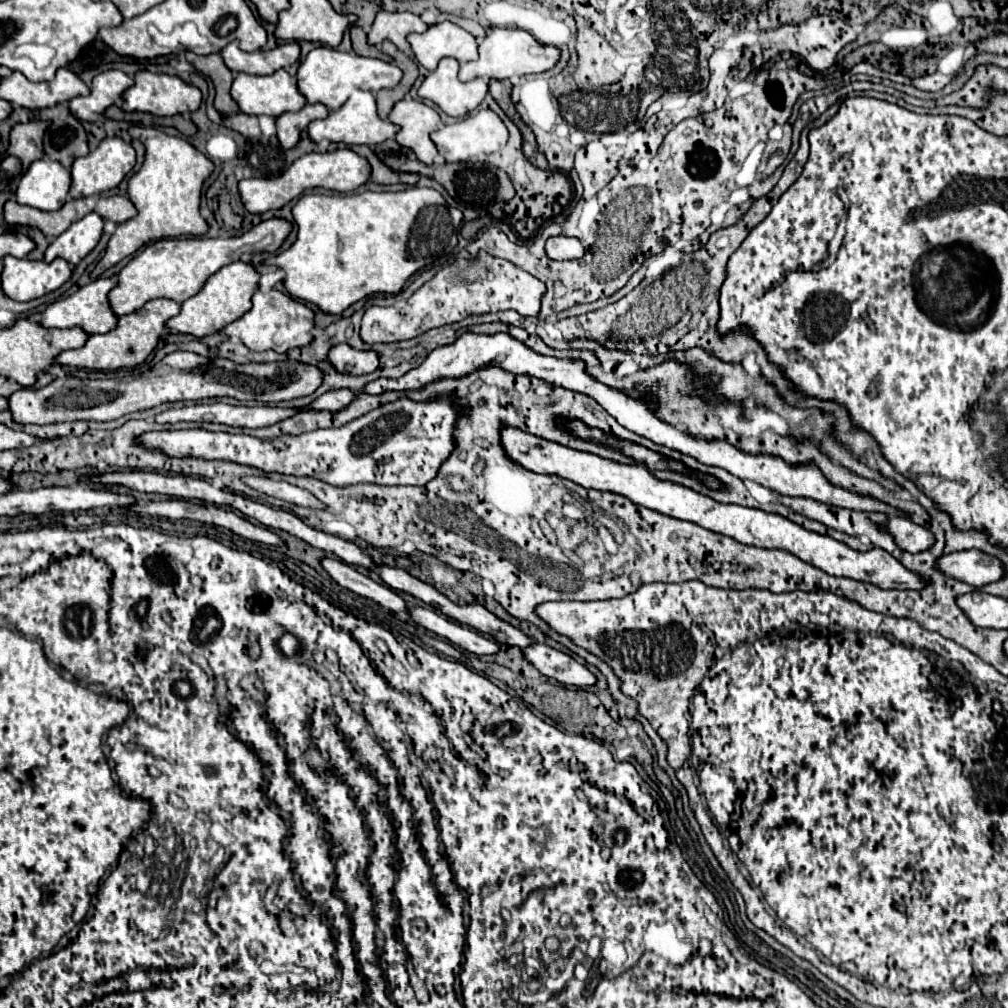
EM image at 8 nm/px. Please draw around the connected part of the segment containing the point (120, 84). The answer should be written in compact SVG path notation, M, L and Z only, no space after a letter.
M107 70L93 78L89 96L77 96L69 102L69 110L75 118L95 122L129 86L133 80L121 70Z

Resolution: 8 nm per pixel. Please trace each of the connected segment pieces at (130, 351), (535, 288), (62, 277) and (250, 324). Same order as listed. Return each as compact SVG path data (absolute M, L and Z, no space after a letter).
M149 300L141 310L133 314L125 314L117 318L117 326L105 334L89 336L81 348L61 352L55 362L61 366L77 366L89 370L119 370L119 368L133 368L153 352L159 338L165 334L165 322L171 316L179 314L179 304L173 300Z
M481 256L473 262L455 260L453 264L439 270L429 282L425 282L413 296L407 300L407 306L371 306L361 324L361 338L367 344L375 342L399 342L415 338L431 328L459 322L473 314L515 310L521 316L537 316L541 306L541 296L545 294L545 284L521 270L519 266L497 258L497 256Z
M3 258L3 274L1 284L3 292L17 300L29 302L47 292L57 290L71 278L71 266L63 258L55 258L51 264L33 262L27 258Z
M279 290L255 292L253 306L239 320L223 328L227 336L237 336L249 350L255 350L255 352L261 352L261 350L287 352L291 348L305 346L311 342L311 334L309 334L311 330L313 330L313 312L303 302Z

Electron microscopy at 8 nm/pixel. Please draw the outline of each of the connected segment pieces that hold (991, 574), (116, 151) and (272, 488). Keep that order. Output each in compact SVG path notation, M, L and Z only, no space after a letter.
M963 550L963 552L945 554L943 558L937 560L937 566L947 576L967 582L975 588L987 586L1005 576L1003 562L981 550Z
M105 138L101 140L101 144L89 152L83 158L77 158L71 166L71 176L73 176L73 184L71 184L71 196L73 198L81 198L83 196L93 196L93 194L101 194L105 190L111 190L115 186L119 186L119 182L133 170L135 166L135 150L131 144L127 144L123 138Z
M243 476L241 478L247 486L267 494L267 496L273 496L273 498L279 498L279 500L285 500L285 502L291 502L291 504L297 504L297 506L307 506L307 508L325 508L313 494L309 494L307 490L301 490L299 486L293 486L285 480L271 480L267 476Z

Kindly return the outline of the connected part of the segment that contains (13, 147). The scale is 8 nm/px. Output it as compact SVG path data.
M27 122L27 124L17 124L11 130L11 144L9 144L9 154L21 158L23 170L27 170L27 166L33 160L43 158L43 132L47 128L47 122Z

